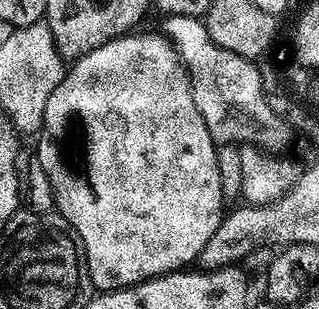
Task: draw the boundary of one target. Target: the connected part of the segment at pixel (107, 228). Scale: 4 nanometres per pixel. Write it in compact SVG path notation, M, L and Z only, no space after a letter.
M151 33L114 37L109 43L89 51L74 62L75 65L66 70L61 83L57 84L49 101L45 104L43 128L37 134L39 155L37 162L44 167L47 177L47 188L51 190L54 208L59 216L65 218L77 231L87 256L87 270L92 286L99 291L124 289L151 277L159 277L162 273L183 271L192 263L198 262L199 252L209 243L213 231L223 222L225 216L225 198L221 189L221 177L218 174L217 143L211 138L205 119L201 119L201 111L197 111L197 103L193 103L191 80L187 68L179 58L179 52L170 41L162 35L154 37Z

